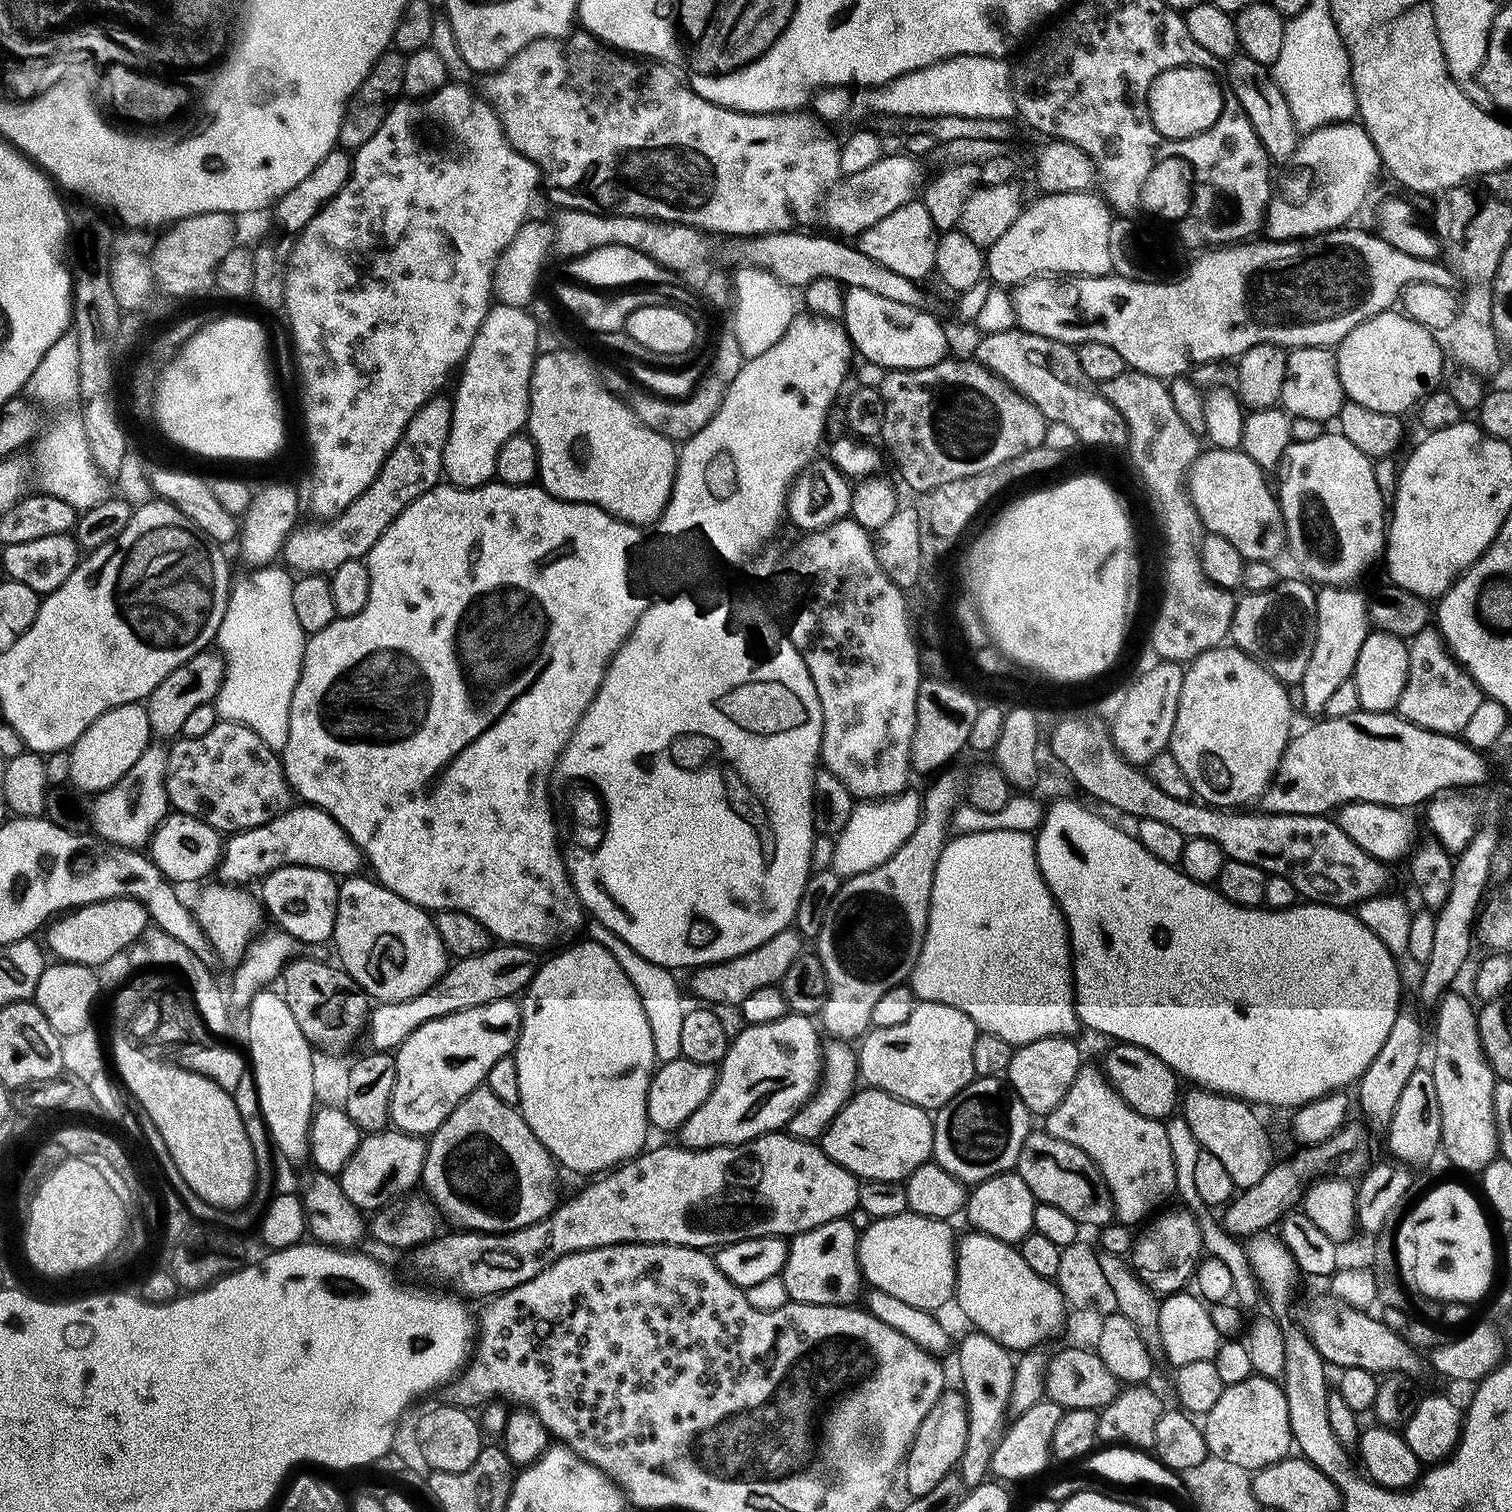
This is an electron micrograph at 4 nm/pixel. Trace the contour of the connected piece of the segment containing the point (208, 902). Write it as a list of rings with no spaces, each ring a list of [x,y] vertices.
[[[223,882],[212,883],[205,883],[199,889],[201,892],[196,900],[196,906],[194,904],[194,915],[198,926],[204,931],[204,937],[208,940],[214,956],[216,952],[218,959],[225,960],[232,966],[243,958],[248,945],[261,931],[260,923],[266,920],[266,912],[261,901],[253,893],[253,897],[248,893],[247,887]]]

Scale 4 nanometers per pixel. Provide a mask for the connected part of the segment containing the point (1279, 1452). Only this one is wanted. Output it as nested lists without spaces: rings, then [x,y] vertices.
[[[1259,1374],[1248,1376],[1237,1384],[1227,1385],[1222,1398],[1214,1402],[1214,1410],[1210,1410],[1203,1417],[1202,1427],[1206,1446],[1211,1455],[1234,1462],[1235,1465],[1244,1466],[1249,1470],[1265,1468],[1283,1460],[1291,1453],[1288,1451],[1293,1451],[1294,1448],[1294,1437],[1290,1430],[1290,1410],[1284,1389],[1277,1381]]]

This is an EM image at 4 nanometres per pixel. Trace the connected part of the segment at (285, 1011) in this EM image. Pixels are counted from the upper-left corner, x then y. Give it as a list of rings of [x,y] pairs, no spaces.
[[[261,989],[252,998],[244,1019],[246,1054],[273,1147],[290,1162],[306,1162],[311,1153],[309,1130],[316,1108],[312,1075],[314,1049],[296,1023],[284,996],[272,990]]]

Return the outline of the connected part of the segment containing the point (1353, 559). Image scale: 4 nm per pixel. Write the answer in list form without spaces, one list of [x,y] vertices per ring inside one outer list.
[[[1325,434],[1314,438],[1314,442],[1293,442],[1288,445],[1284,452],[1282,461],[1282,473],[1284,477],[1280,480],[1280,488],[1278,487],[1278,499],[1280,502],[1280,512],[1284,516],[1284,525],[1286,526],[1286,534],[1288,535],[1287,547],[1292,548],[1292,552],[1296,555],[1298,563],[1304,567],[1303,575],[1309,581],[1315,582],[1320,586],[1352,586],[1357,583],[1356,579],[1375,562],[1376,559],[1383,557],[1386,552],[1386,501],[1382,498],[1382,494],[1378,494],[1378,482],[1374,482],[1374,470],[1372,465],[1373,457],[1362,454],[1362,450],[1358,450],[1358,446],[1354,446],[1350,442],[1346,442],[1346,438],[1339,434]]]

